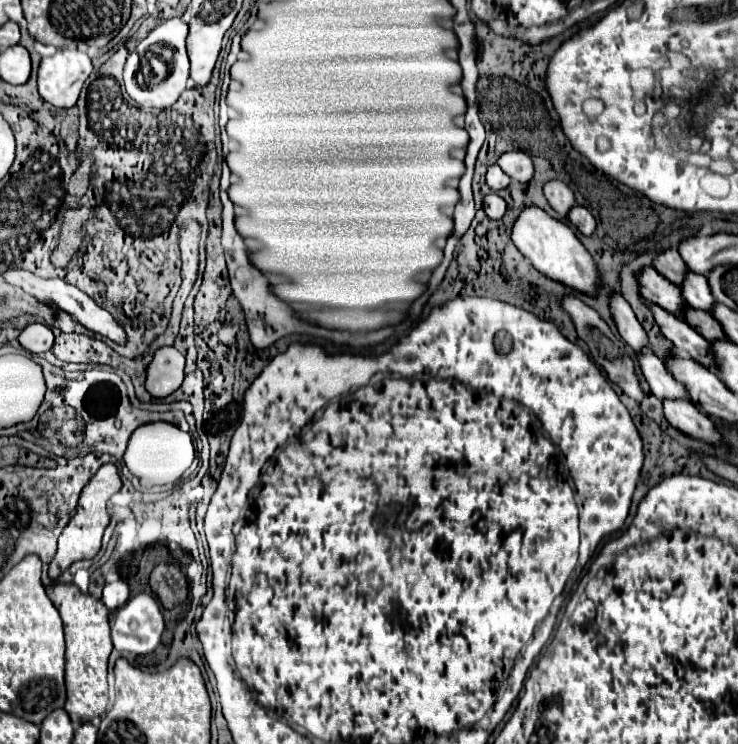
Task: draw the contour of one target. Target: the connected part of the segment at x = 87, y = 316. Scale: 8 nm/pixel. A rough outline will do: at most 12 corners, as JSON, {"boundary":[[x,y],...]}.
{"boundary":[[10,268],[4,282],[46,306],[62,308],[84,328],[126,344],[126,330],[66,280]]}

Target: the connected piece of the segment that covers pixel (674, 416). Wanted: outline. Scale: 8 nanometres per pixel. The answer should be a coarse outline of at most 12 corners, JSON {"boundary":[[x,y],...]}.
{"boundary":[[662,400],[666,420],[684,434],[720,442],[714,422],[690,400]]}

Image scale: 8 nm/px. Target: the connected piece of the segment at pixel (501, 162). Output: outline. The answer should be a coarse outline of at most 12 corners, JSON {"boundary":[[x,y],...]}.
{"boundary":[[504,152],[498,166],[518,182],[528,182],[534,166],[528,154]]}

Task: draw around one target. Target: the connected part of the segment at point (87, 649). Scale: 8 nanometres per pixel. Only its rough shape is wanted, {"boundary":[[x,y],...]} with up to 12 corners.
{"boundary":[[74,584],[46,594],[64,622],[64,710],[108,704],[108,608]]}

